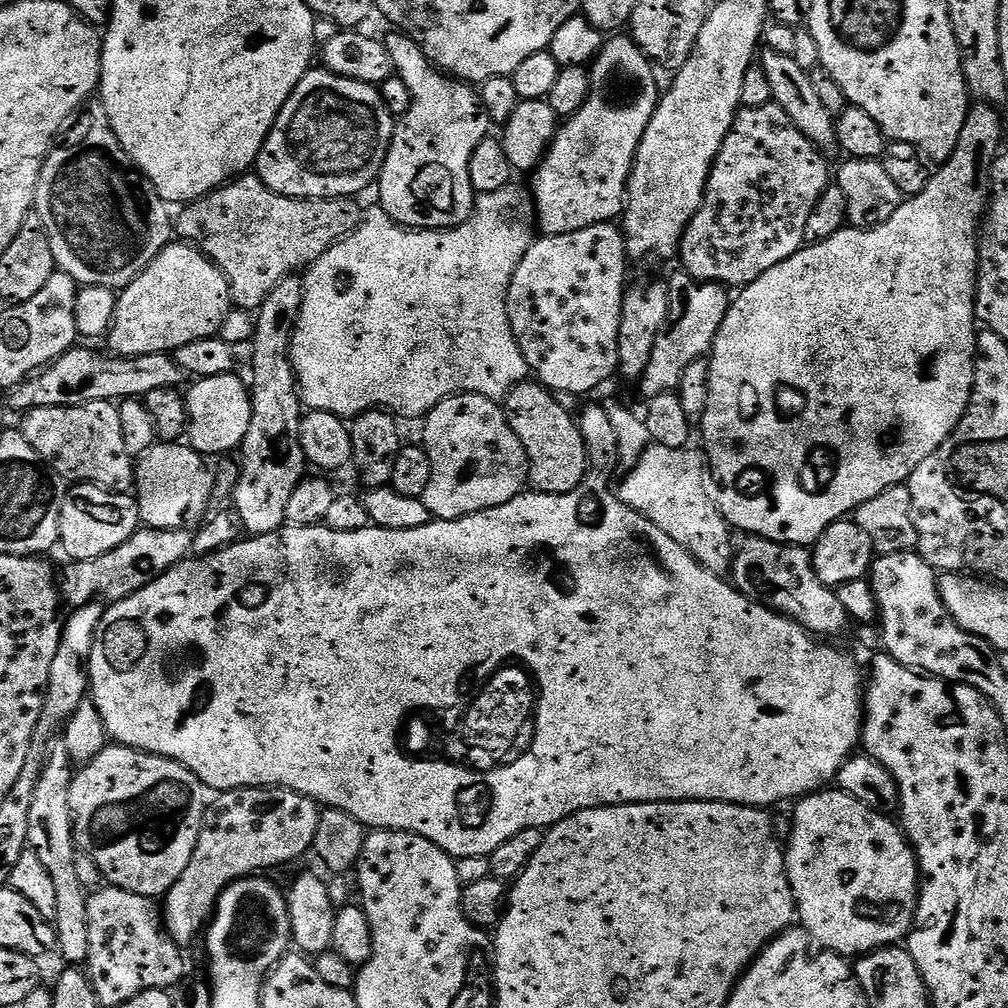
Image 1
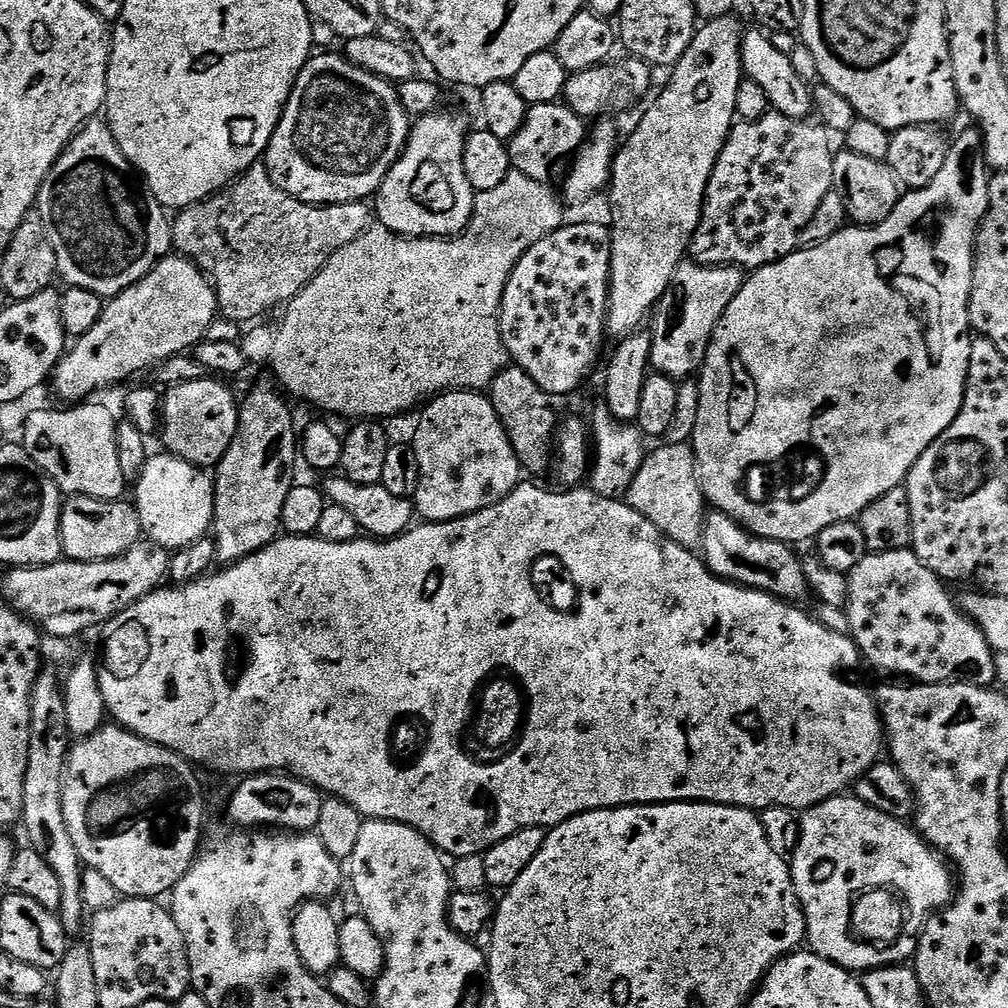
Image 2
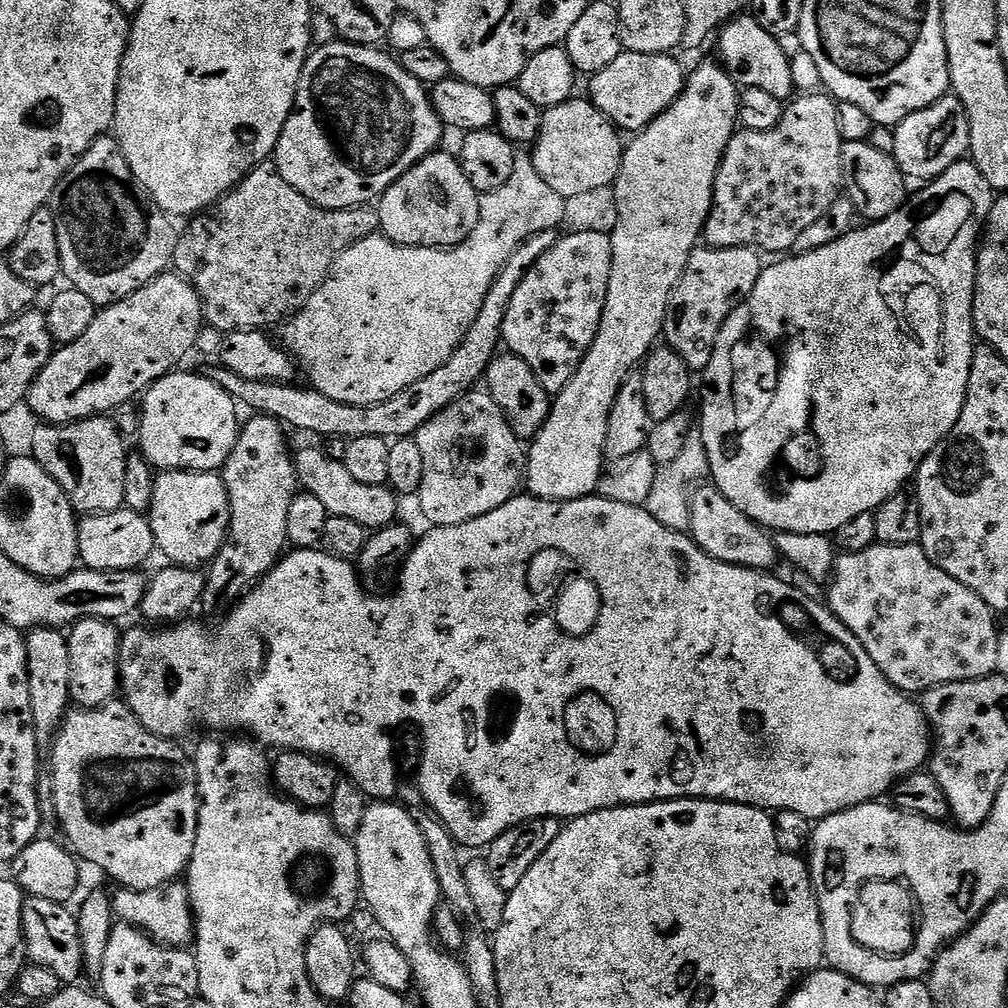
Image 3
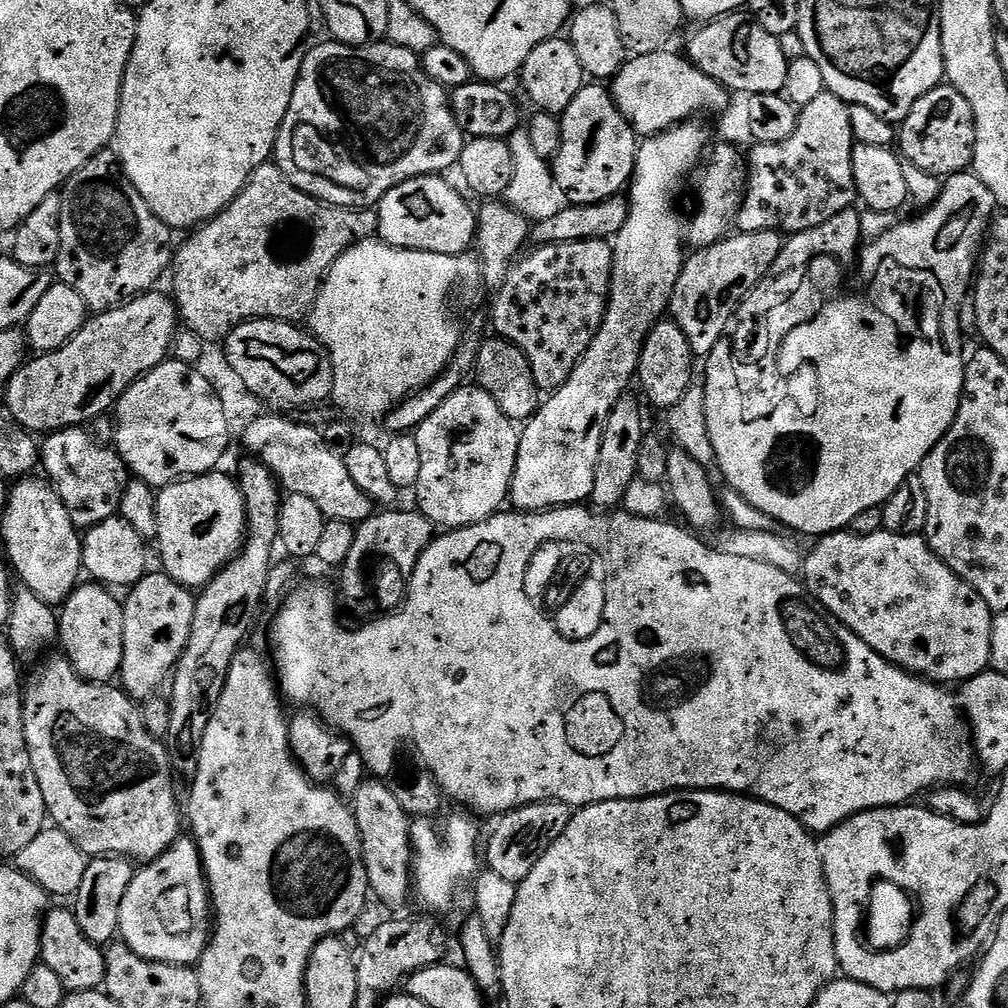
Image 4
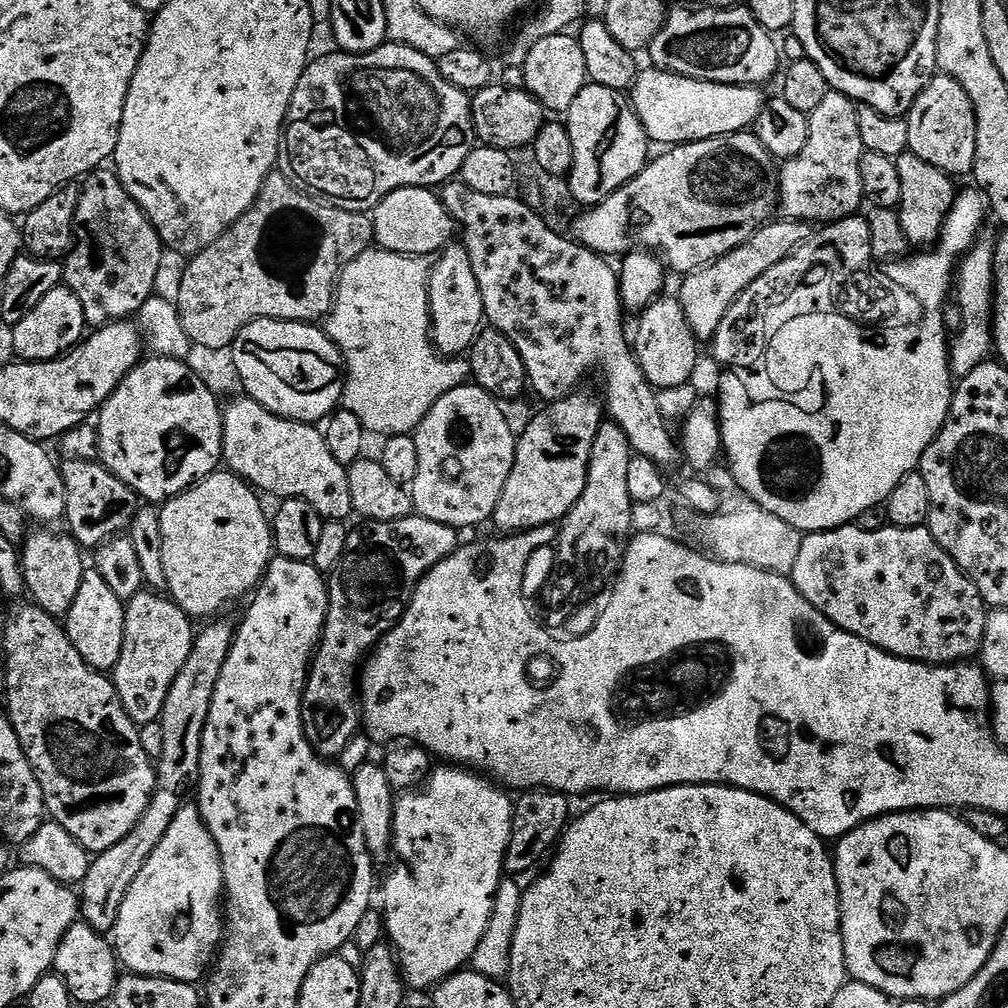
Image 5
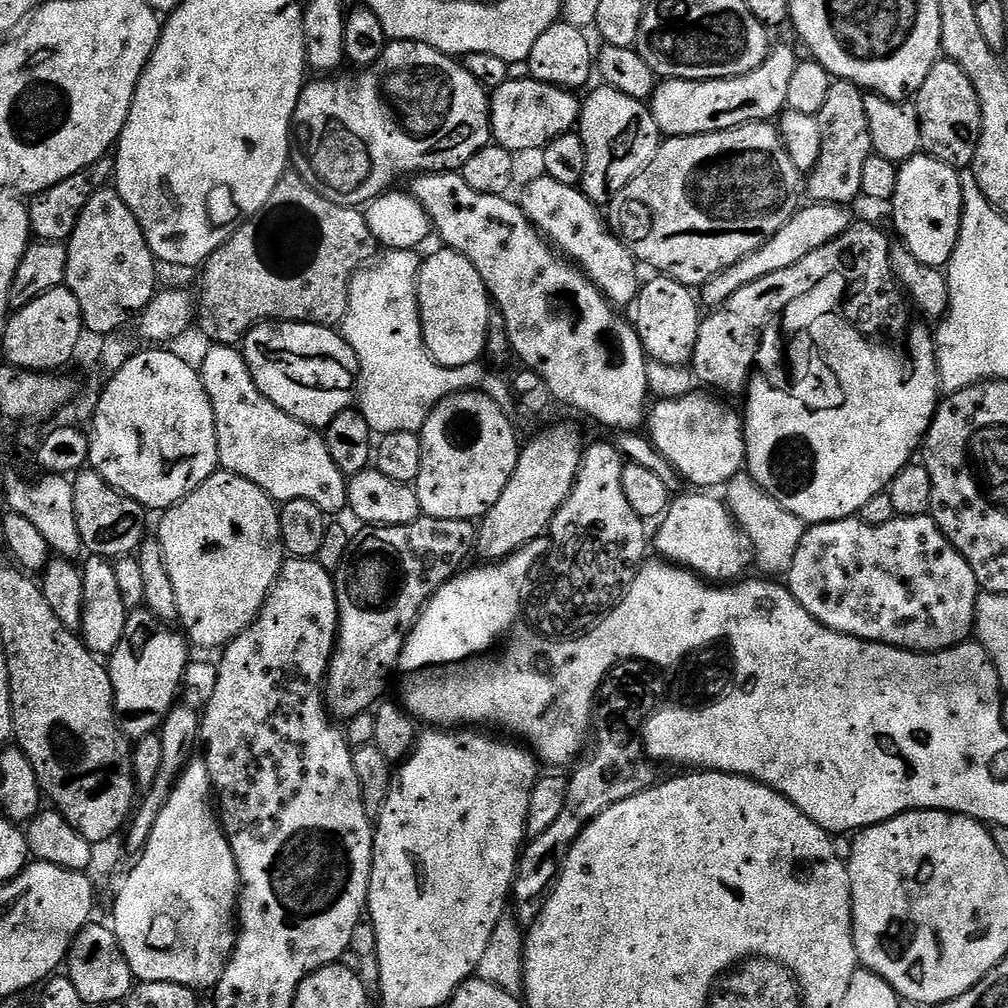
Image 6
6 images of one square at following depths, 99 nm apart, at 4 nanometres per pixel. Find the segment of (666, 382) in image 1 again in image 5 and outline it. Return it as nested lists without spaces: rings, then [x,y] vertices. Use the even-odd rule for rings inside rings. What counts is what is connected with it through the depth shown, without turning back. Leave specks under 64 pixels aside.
[[[776,218],[759,228],[749,240],[742,242],[742,246],[730,250],[730,254],[718,258],[697,272],[687,273],[683,277],[684,285],[680,288],[678,299],[697,341],[711,342],[716,337],[718,326],[722,326],[722,318],[726,318],[726,310],[734,306],[736,299],[754,282],[758,282],[758,278],[762,278],[770,266],[778,266],[782,258],[802,246],[802,242],[810,239],[812,234],[813,229],[803,220]]]

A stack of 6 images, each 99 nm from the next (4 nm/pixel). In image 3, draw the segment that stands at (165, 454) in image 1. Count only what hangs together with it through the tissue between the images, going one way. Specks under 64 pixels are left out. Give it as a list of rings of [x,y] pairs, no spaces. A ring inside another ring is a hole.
[[[161,471],[154,482],[152,507],[146,515],[159,555],[161,552],[168,559],[165,561],[182,568],[207,565],[228,537],[230,502],[223,475],[216,472]]]

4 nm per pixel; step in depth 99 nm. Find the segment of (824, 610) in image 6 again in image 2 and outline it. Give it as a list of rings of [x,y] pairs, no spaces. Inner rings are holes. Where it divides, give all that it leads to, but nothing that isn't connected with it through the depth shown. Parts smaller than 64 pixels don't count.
[[[911,550],[873,552],[862,558],[852,572],[847,573],[848,628],[860,655],[884,672],[897,672],[897,677],[911,678],[921,684],[967,682],[981,686],[997,683],[996,652],[986,634],[969,619],[961,605],[947,592],[945,581],[930,570]]]

